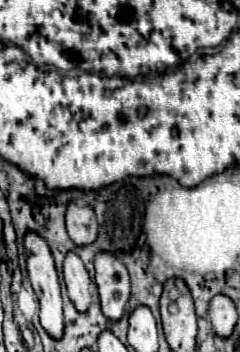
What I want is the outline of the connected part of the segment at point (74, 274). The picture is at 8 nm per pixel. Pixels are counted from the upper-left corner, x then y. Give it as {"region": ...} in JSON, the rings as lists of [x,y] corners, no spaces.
{"region":[[[69,252],[65,262],[63,262],[63,276],[65,276],[65,286],[71,302],[79,312],[87,312],[91,306],[91,278],[87,274],[85,264],[75,252]]]}

